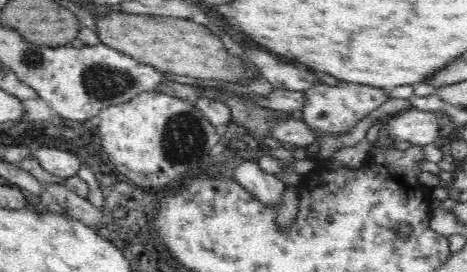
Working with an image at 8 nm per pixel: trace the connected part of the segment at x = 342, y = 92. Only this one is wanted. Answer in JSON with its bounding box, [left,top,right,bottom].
[302,77,390,135]

